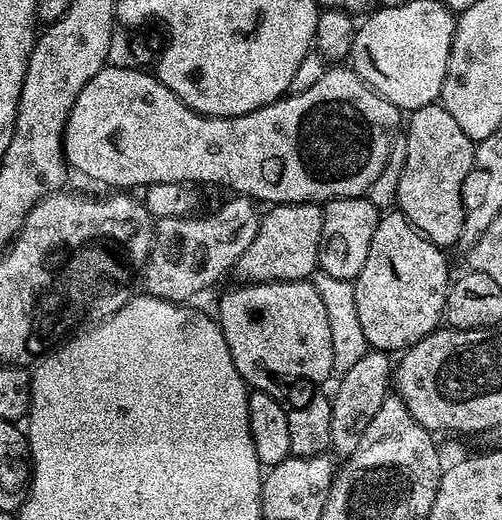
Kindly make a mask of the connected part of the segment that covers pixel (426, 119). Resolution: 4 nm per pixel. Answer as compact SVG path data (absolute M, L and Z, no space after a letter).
M436 102L429 106L421 106L416 112L410 113L409 119L405 124L405 135L407 137L407 153L405 154L405 170L401 170L401 182L397 186L397 208L406 216L407 220L413 227L421 233L427 240L432 240L434 244L444 250L450 249L449 246L458 245L459 235L461 234L461 226L463 225L463 187L465 186L465 178L469 174L469 170L475 161L475 145L476 141L471 140L465 134L465 130L461 130L461 126L457 126L457 121L449 114L449 110L443 108L442 103Z

